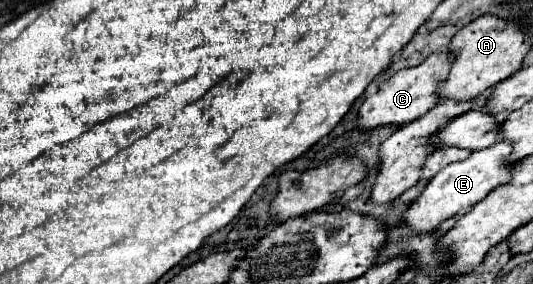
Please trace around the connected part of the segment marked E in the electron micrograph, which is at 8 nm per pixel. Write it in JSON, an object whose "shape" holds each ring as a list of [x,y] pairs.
{"shape":[[[497,141],[495,145],[473,151],[467,159],[449,165],[441,173],[437,173],[431,183],[421,191],[417,201],[407,209],[407,227],[409,229],[431,229],[459,213],[469,211],[475,203],[487,197],[499,185],[505,185],[511,179],[511,171],[517,161],[509,159],[513,153],[513,145],[509,141]]]}

